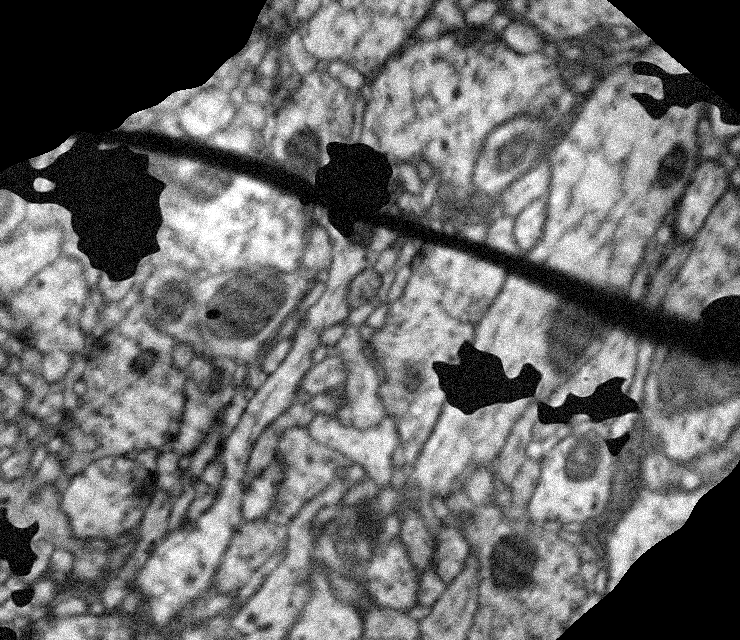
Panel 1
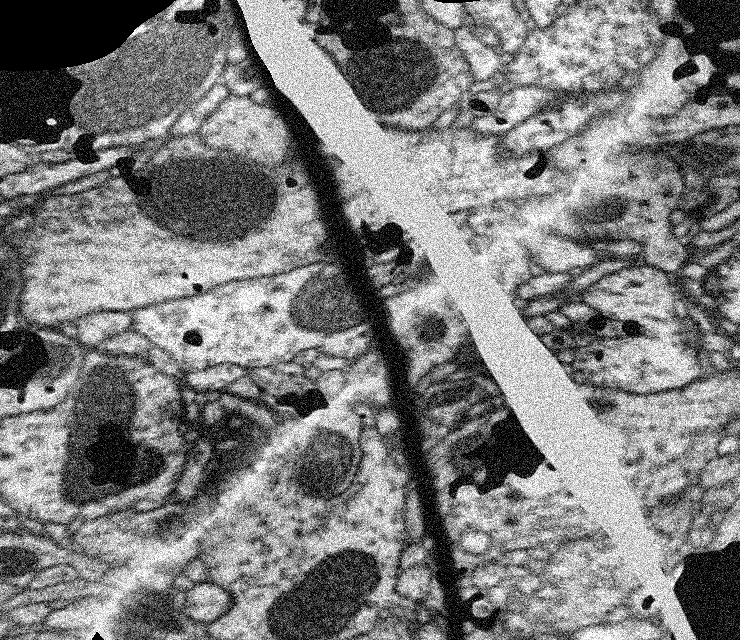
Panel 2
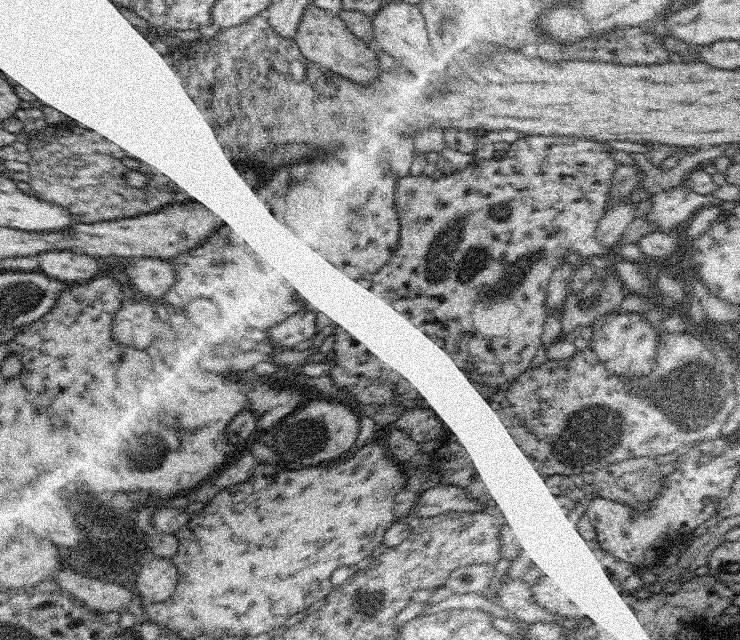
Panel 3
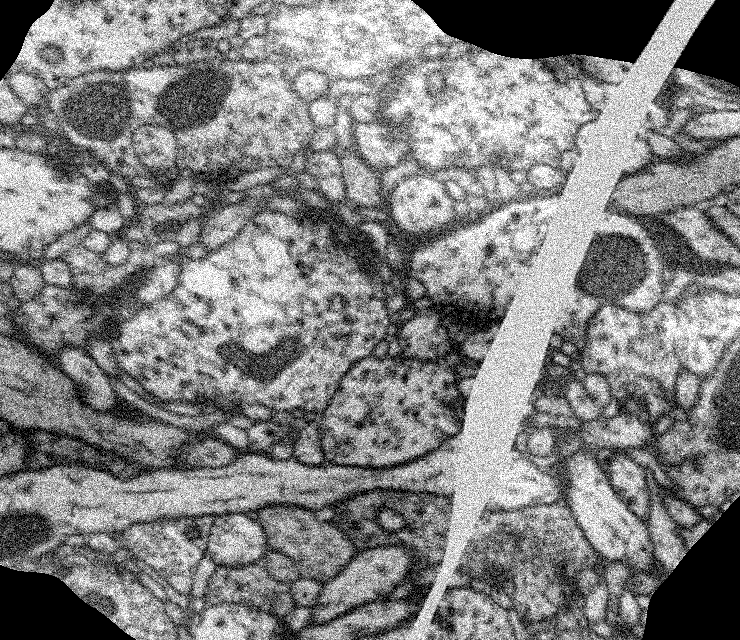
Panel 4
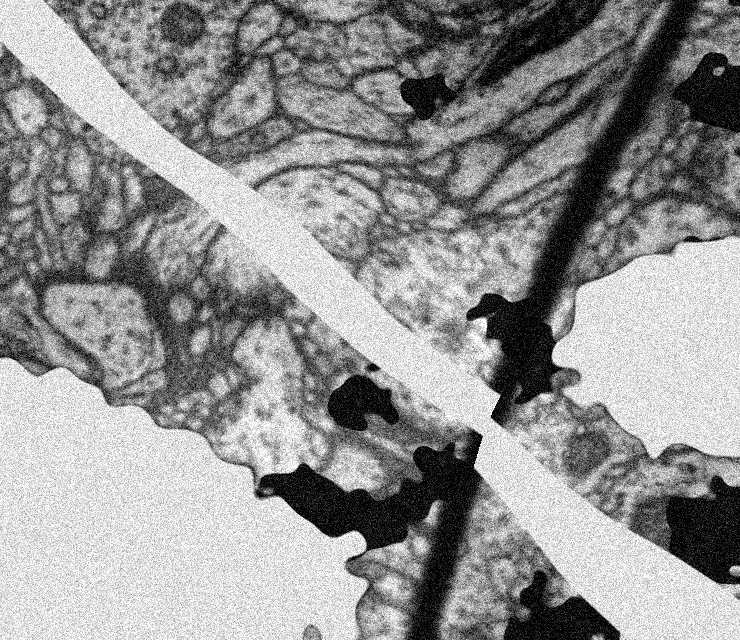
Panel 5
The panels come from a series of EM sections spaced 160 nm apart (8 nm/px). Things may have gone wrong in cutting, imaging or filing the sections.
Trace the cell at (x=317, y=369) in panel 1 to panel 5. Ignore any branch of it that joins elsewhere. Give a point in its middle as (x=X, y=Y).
(x=317, y=210)

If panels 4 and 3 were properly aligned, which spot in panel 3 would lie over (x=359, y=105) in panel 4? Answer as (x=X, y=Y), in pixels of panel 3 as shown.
(x=403, y=496)

